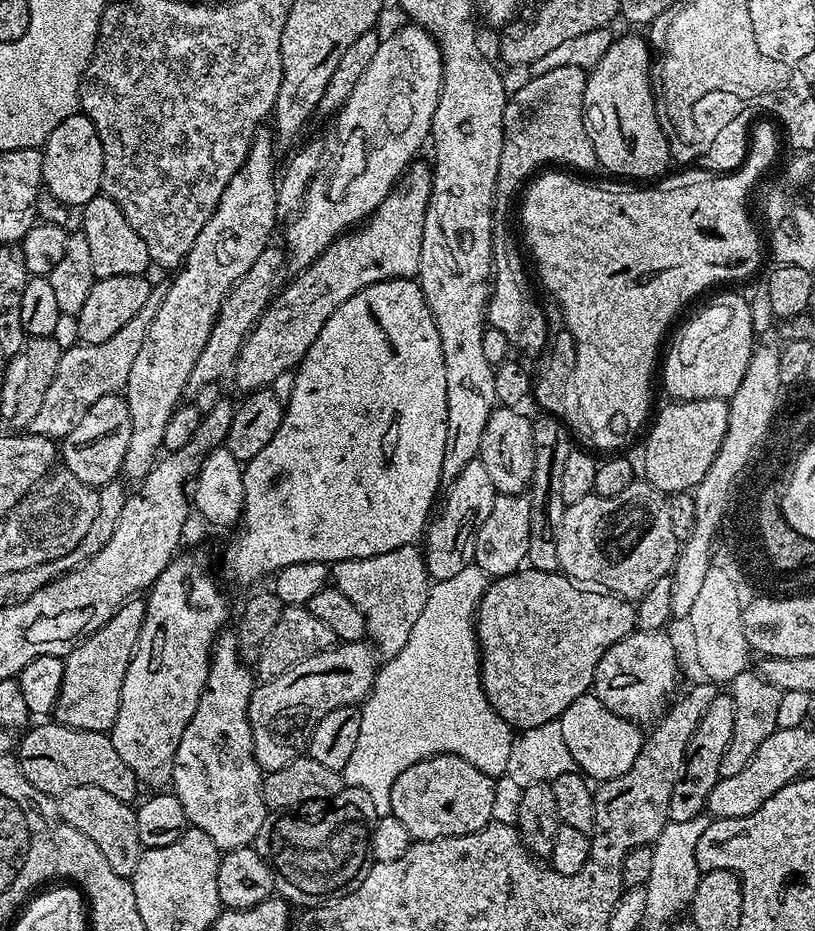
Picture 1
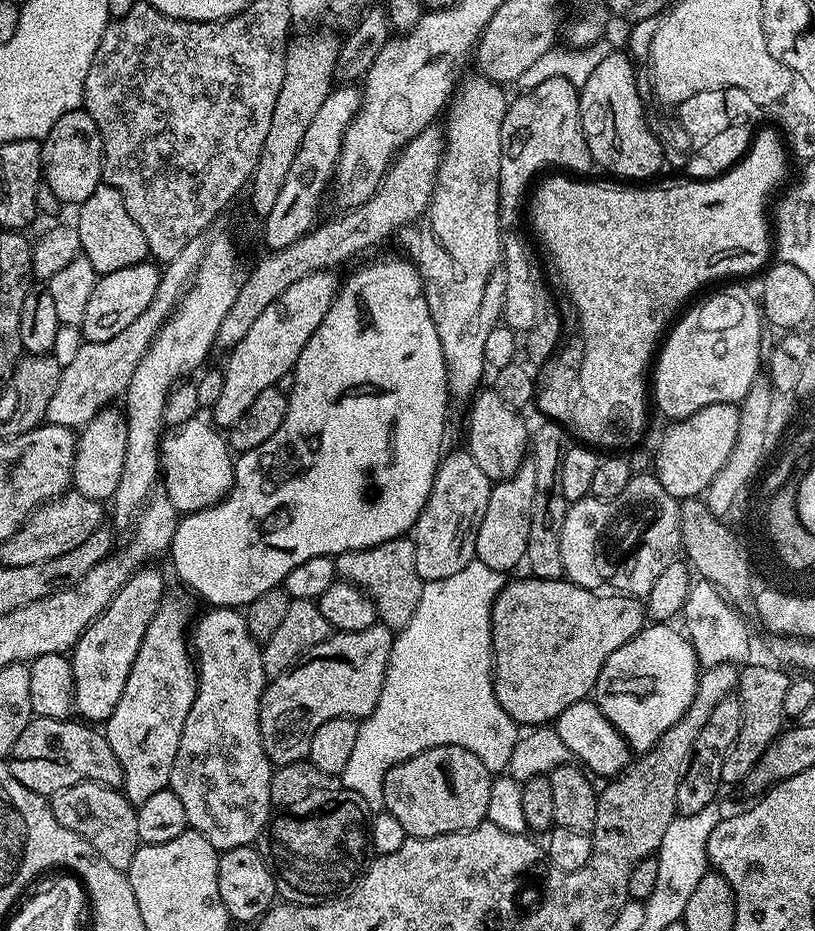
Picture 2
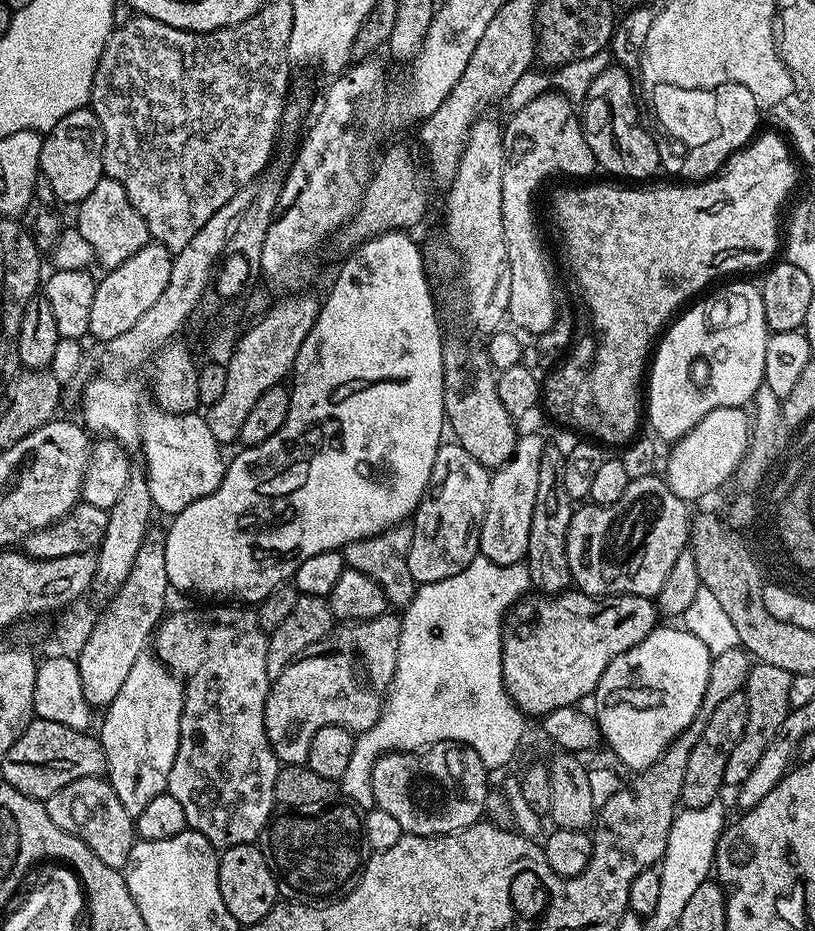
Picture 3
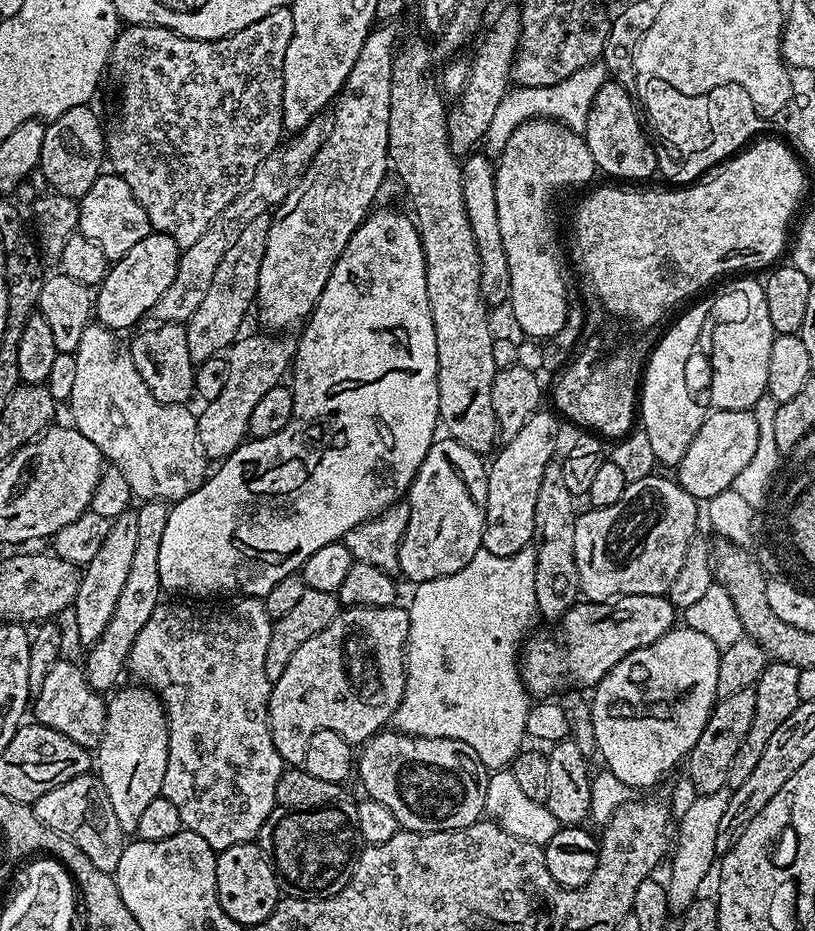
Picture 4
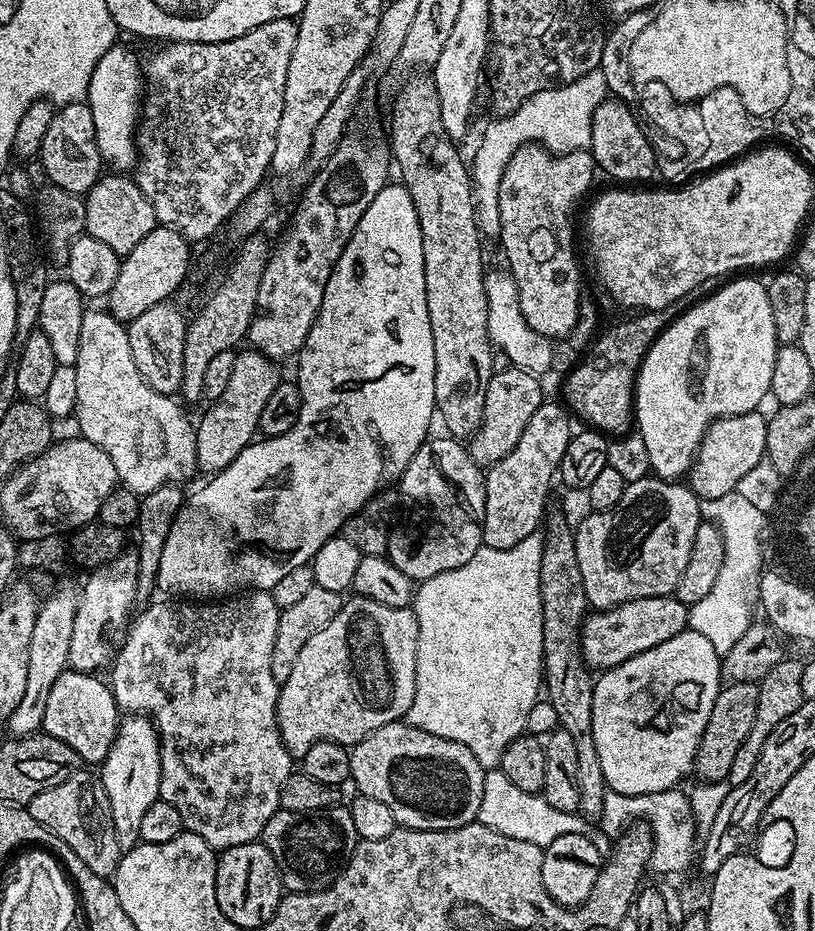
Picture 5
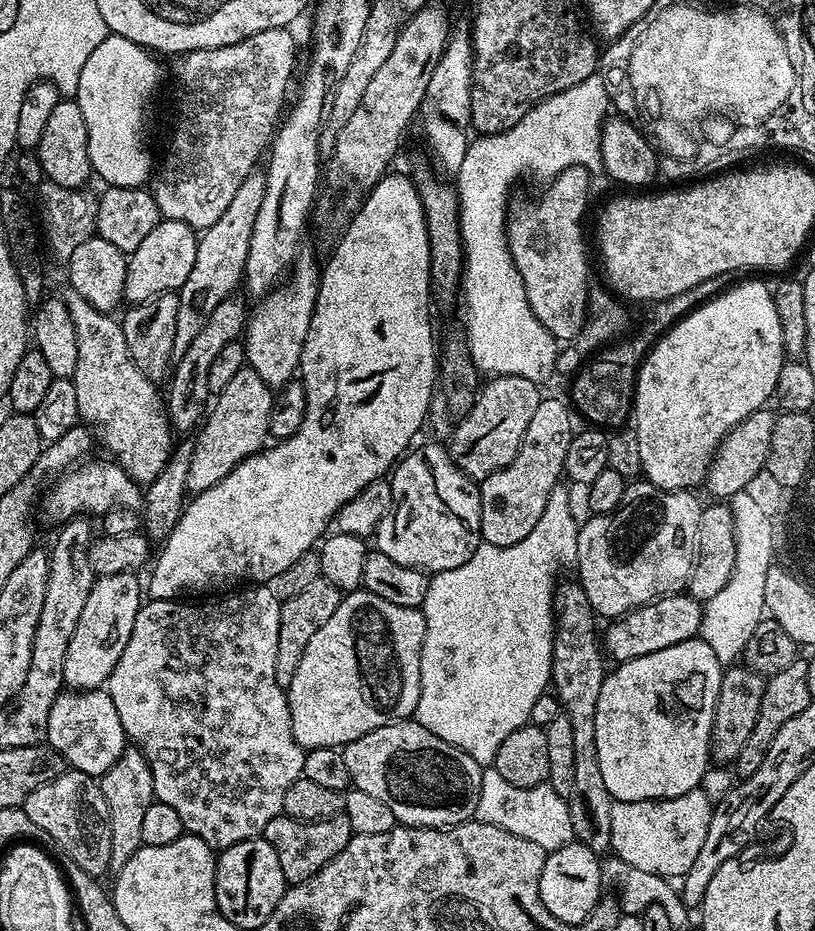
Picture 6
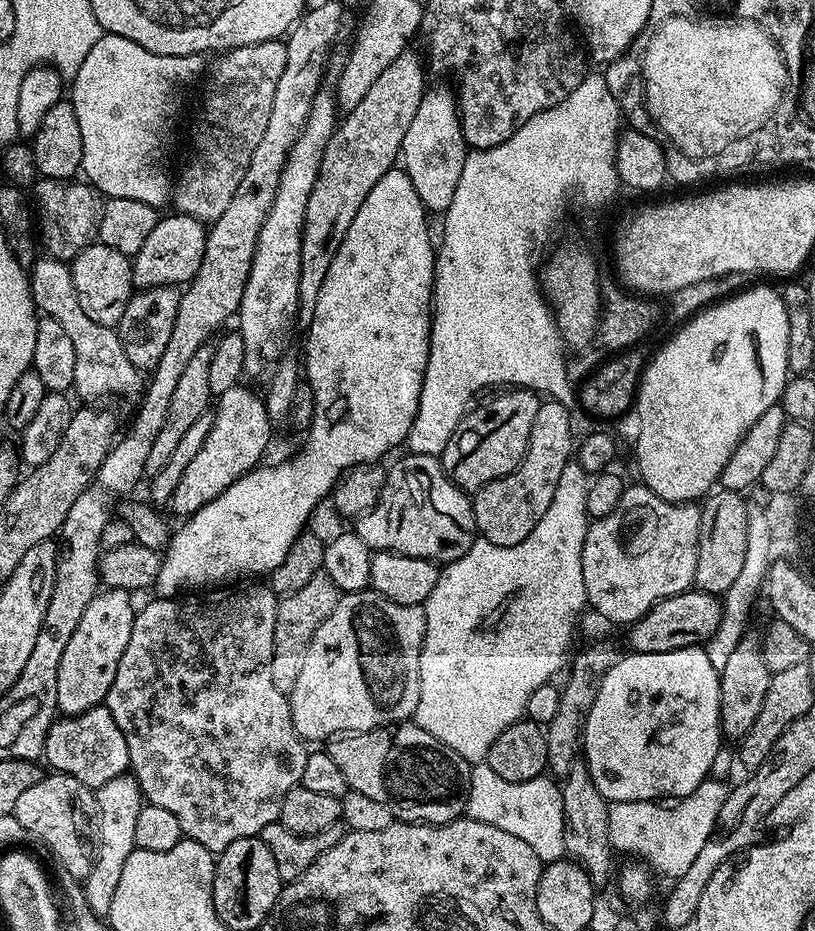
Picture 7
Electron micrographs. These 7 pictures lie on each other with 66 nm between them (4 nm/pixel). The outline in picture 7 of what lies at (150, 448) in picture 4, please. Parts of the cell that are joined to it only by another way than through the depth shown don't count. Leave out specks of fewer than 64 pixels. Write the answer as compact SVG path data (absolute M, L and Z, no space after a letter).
M47 254L41 255L31 265L30 283L32 300L37 309L62 322L62 328L74 346L74 392L84 399L81 401L96 402L99 396L108 396L111 392L116 396L128 396L136 387L141 387L141 373L130 362L130 358L126 358L126 350L122 350L120 335L115 328L102 326L90 318L90 314L86 314L78 298L78 290L74 290L72 269L65 261Z

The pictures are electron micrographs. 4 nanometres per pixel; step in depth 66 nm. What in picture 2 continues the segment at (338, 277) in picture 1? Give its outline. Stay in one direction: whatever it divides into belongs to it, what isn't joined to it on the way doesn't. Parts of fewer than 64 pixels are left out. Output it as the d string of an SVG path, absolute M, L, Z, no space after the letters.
M332 270L308 272L298 278L298 282L286 286L280 297L262 310L262 315L256 319L254 326L250 326L246 338L230 349L227 353L228 368L223 369L222 395L210 410L211 423L217 429L231 428L238 418L242 418L242 414L246 414L250 402L254 402L262 390L279 385L280 379L295 369L306 342L310 342L310 334L322 326L322 318L326 318L326 310L330 310L332 299L336 297L338 279L335 274Z

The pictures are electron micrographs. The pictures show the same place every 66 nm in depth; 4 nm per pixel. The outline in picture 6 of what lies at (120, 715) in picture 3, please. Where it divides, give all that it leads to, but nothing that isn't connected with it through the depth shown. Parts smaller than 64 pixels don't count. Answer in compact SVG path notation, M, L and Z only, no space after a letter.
M135 746L125 747L124 753L118 758L118 762L114 762L114 766L110 766L110 770L106 770L106 774L99 777L99 781L102 794L106 798L110 834L112 835L110 838L110 869L118 870L141 848L142 818L146 815L146 806L150 806L154 802L154 786L152 785L148 759L144 757L144 753L139 748Z

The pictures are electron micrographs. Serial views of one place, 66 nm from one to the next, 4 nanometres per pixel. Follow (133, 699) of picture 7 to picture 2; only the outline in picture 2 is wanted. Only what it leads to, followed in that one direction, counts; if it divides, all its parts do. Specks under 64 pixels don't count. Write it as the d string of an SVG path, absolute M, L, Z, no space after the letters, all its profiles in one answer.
M215 606L207 611L197 624L195 621L190 632L196 665L196 697L190 714L186 714L186 726L182 726L182 742L178 742L170 787L182 801L189 829L201 832L210 846L225 852L238 846L255 845L267 829L274 812L270 798L274 765L262 746L260 733L260 699L266 687L261 645L250 634L243 611Z

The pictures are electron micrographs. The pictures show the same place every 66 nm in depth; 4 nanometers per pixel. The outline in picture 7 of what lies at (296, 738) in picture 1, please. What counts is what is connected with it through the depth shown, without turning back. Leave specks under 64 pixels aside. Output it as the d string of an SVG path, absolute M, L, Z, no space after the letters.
M371 590L341 595L330 618L318 626L310 650L306 650L306 663L302 665L298 682L294 682L294 690L290 693L292 721L301 740L327 742L333 736L369 732L415 717L425 634L426 618L421 605L392 602Z

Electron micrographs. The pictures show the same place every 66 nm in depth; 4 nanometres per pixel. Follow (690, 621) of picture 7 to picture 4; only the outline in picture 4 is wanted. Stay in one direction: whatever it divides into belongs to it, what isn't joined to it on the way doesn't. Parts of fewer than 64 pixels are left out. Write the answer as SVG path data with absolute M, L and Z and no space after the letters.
M634 594L618 596L611 602L578 602L558 621L560 637L557 640L552 636L533 635L523 645L520 679L536 698L555 697L552 695L556 691L559 693L569 686L591 689L626 654L658 642L662 634L677 624L678 610L667 595Z

